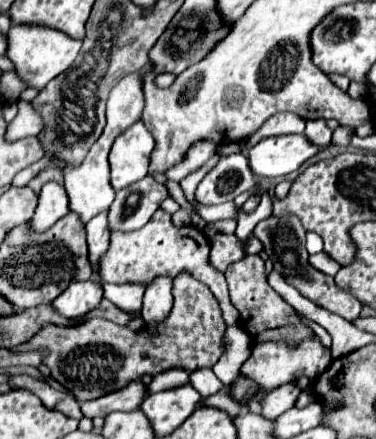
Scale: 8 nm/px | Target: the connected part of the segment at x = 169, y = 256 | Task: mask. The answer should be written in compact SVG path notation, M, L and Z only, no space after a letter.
M157 210L151 220L143 228L139 228L139 232L111 232L111 248L107 248L107 256L99 260L99 278L101 282L113 284L149 284L157 276L175 278L181 270L189 270L197 280L205 282L211 288L221 304L225 324L237 324L239 312L235 312L235 306L229 300L225 276L209 266L209 250L209 240L201 230L197 230L195 226L177 228L171 224L171 214Z

